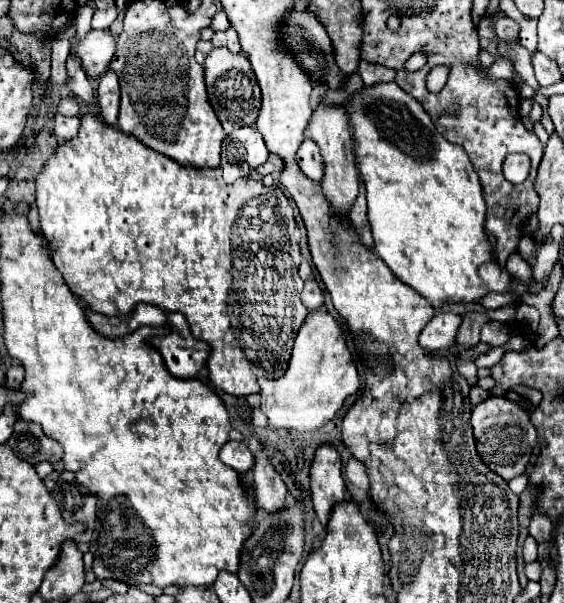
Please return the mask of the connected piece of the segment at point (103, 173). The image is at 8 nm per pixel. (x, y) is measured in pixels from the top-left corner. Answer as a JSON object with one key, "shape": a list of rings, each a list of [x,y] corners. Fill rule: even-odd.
{"shape":[[[87,113],[81,117],[79,135],[71,141],[61,143],[57,147],[55,157],[45,163],[43,173],[37,177],[37,207],[39,207],[41,231],[51,247],[51,261],[61,271],[69,289],[77,297],[81,297],[95,313],[103,313],[105,317],[123,317],[127,313],[133,313],[137,303],[149,303],[167,311],[181,311],[187,317],[191,333],[197,339],[203,339],[211,347],[211,353],[207,357],[211,383],[233,397],[249,397],[253,393],[259,393],[259,383],[257,383],[259,377],[277,379],[287,371],[293,341],[309,309],[301,301],[303,279],[297,273],[301,261],[297,223],[293,217],[293,207],[279,187],[265,187],[261,181],[253,181],[249,177],[237,179],[233,185],[225,185],[219,169],[181,167],[179,163],[169,161],[169,157],[155,153],[153,149],[145,149],[145,145],[141,145],[141,141],[137,141],[135,137],[125,135],[119,129],[107,127],[95,115]]]}

